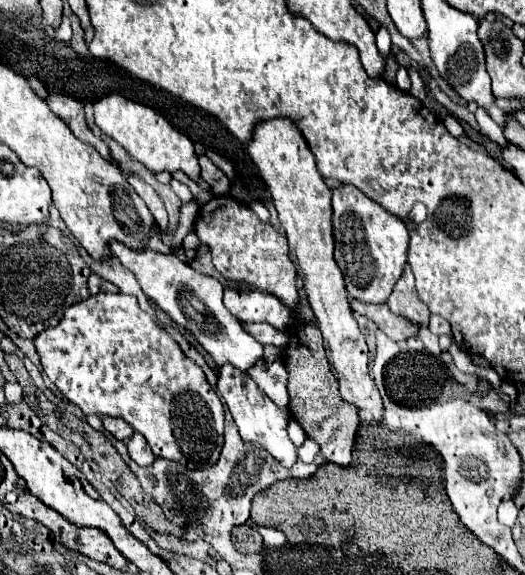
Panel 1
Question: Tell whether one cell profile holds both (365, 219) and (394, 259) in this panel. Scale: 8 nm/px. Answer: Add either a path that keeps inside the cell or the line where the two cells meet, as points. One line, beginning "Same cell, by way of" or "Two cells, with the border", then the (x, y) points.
Same cell, by way of (381, 239)

